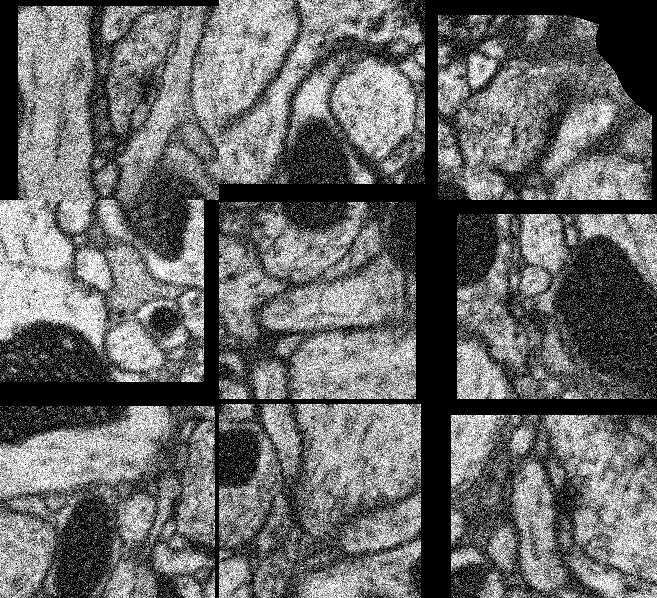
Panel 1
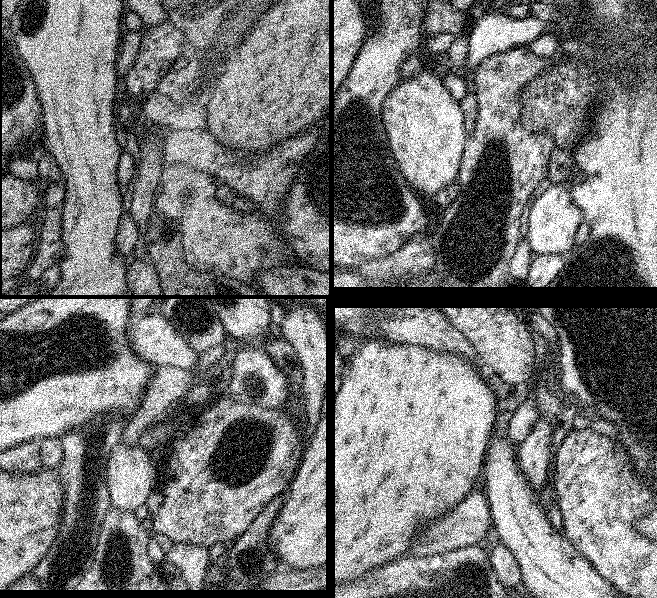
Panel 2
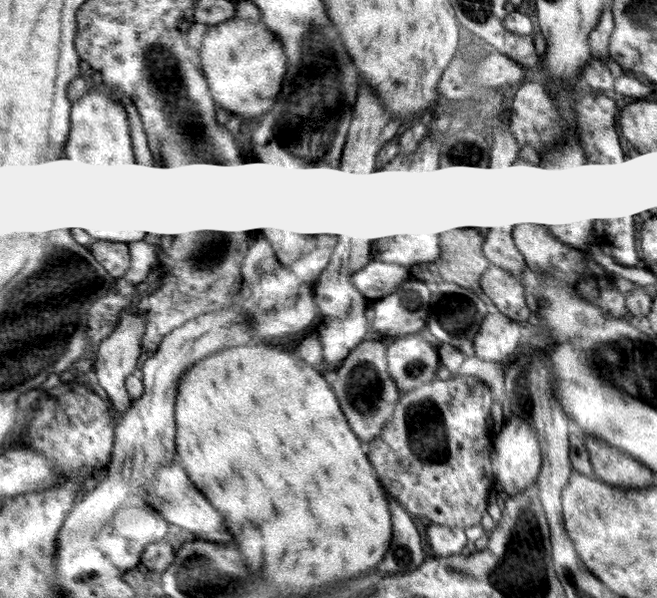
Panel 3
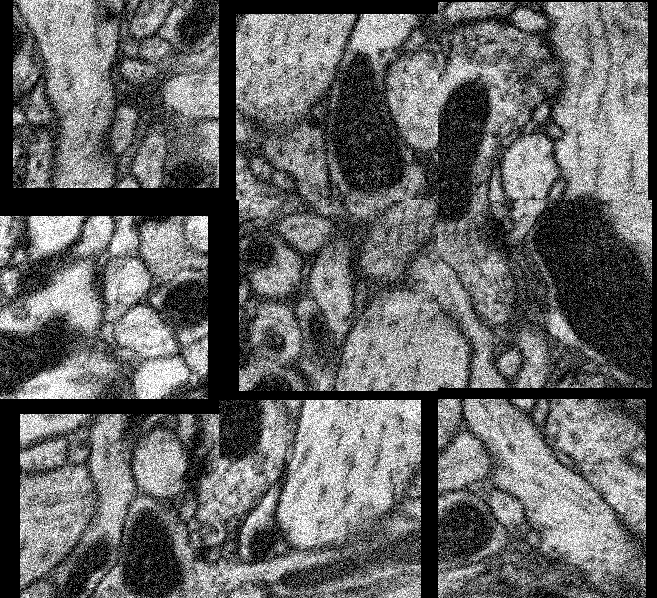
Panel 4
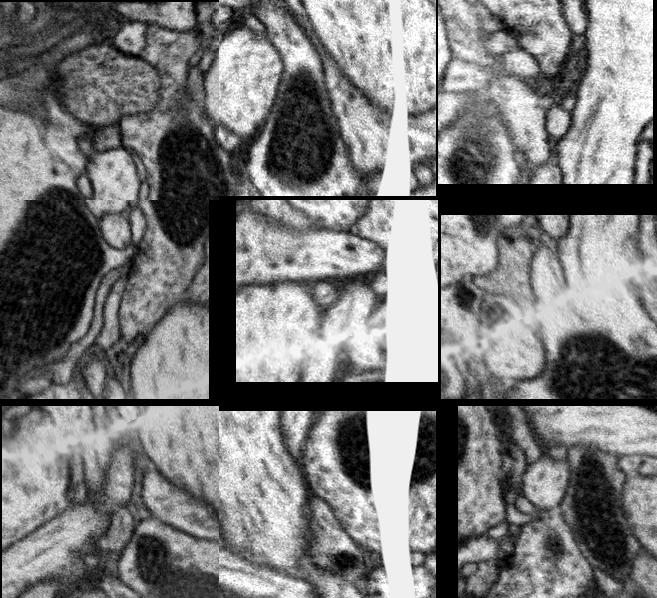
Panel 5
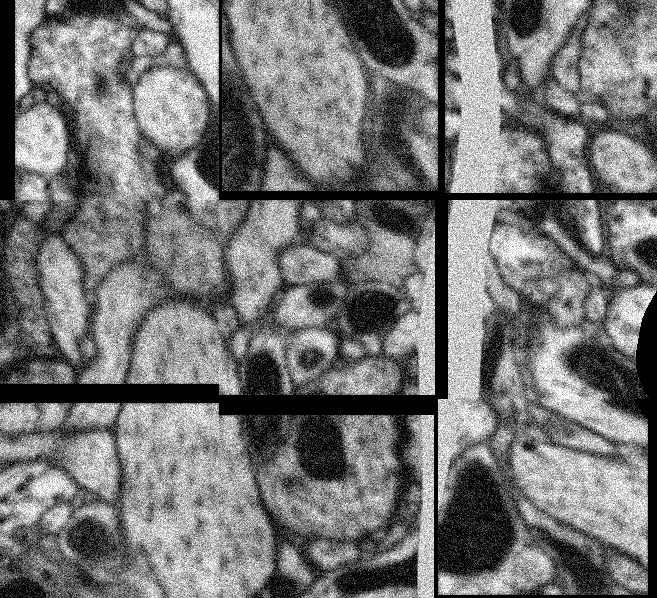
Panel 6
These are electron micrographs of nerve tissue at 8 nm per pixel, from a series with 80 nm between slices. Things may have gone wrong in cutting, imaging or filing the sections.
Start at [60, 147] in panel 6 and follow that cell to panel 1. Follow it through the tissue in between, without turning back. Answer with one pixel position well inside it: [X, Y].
[542, 242]

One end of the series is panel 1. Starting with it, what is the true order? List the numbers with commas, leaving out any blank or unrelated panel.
1, 5, 2, 4, 3, 6

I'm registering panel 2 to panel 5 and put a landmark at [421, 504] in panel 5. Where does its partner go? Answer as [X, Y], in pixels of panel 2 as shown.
[217, 501]

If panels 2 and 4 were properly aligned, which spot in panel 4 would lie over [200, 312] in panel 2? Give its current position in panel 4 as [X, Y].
[198, 296]

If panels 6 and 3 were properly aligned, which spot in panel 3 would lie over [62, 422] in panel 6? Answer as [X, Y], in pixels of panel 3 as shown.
[114, 444]

